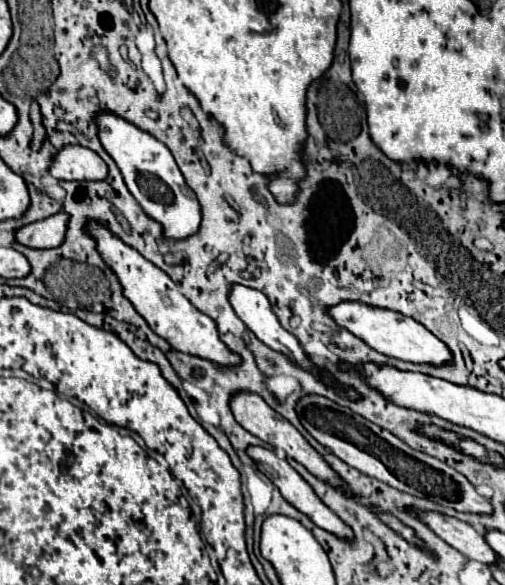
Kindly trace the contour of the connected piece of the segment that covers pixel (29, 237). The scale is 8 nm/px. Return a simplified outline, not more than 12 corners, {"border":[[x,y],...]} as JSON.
{"border":[[70,214],[22,226],[16,242],[40,250],[64,244]]}

